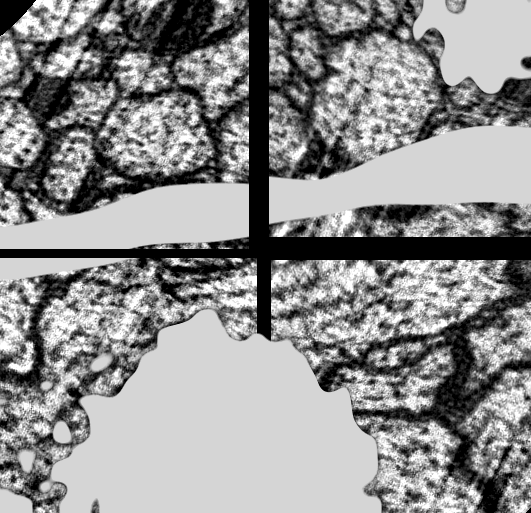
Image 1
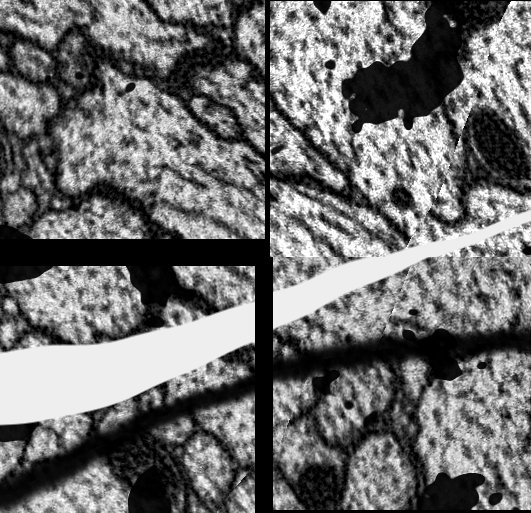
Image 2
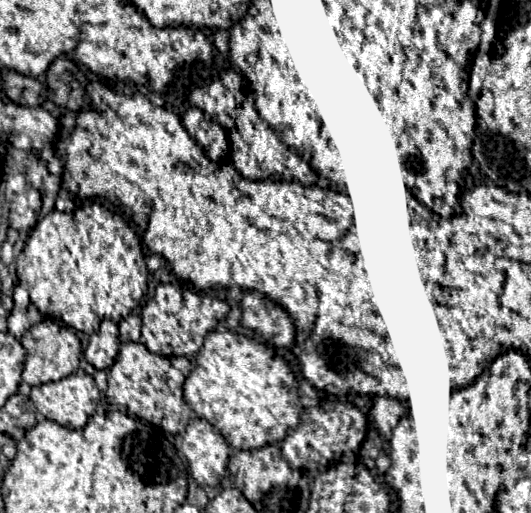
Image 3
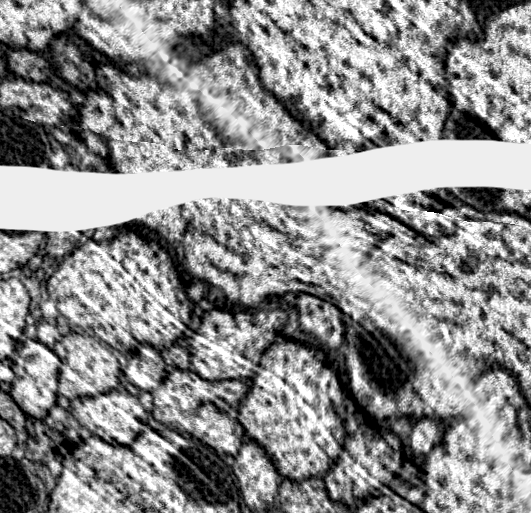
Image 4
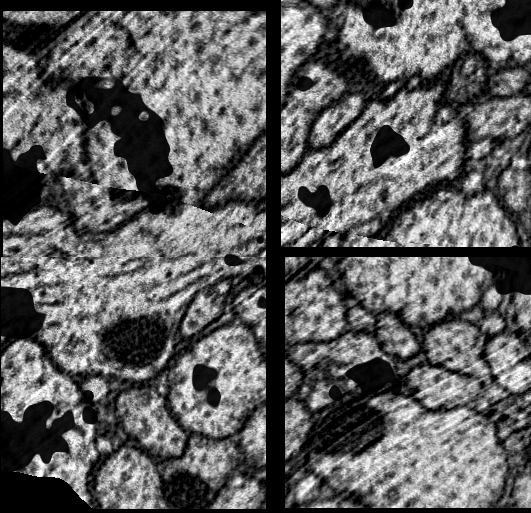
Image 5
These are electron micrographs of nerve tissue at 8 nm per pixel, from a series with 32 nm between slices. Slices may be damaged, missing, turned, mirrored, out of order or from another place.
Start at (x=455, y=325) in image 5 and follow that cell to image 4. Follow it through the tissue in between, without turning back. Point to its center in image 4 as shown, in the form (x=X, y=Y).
(x=88, y=362)

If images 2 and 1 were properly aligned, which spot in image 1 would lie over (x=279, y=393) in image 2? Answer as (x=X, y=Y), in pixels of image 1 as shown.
(x=138, y=144)

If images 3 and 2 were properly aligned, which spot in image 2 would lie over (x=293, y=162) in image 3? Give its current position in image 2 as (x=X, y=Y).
(x=329, y=172)

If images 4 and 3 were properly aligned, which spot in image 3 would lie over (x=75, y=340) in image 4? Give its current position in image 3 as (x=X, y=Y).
(x=45, y=329)

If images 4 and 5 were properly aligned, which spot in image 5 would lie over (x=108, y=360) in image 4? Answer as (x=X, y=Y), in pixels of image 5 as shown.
(x=435, y=339)

